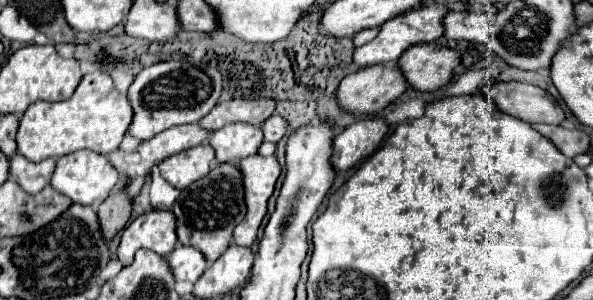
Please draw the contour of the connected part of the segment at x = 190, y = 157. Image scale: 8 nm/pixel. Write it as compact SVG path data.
M199 144L159 162L159 170L161 176L171 186L187 188L191 182L203 178L209 172L213 160L215 160L215 150L209 144Z

